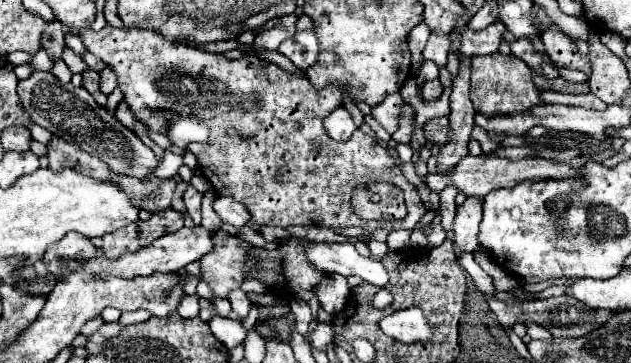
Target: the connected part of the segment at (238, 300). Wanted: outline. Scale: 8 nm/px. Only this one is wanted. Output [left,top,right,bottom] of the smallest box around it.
[227,289,253,319]

